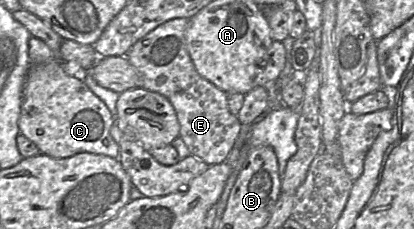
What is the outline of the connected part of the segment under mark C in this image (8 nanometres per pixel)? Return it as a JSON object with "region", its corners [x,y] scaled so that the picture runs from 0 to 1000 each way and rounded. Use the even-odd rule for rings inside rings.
{"region":[[[70,166],[68,236],[75,297],[56,389],[48,585],[128,690],[164,690],[210,664],[287,694],[287,638],[268,590],[278,511],[254,450],[198,354],[198,328],[167,332],[116,197],[99,170]]]}

